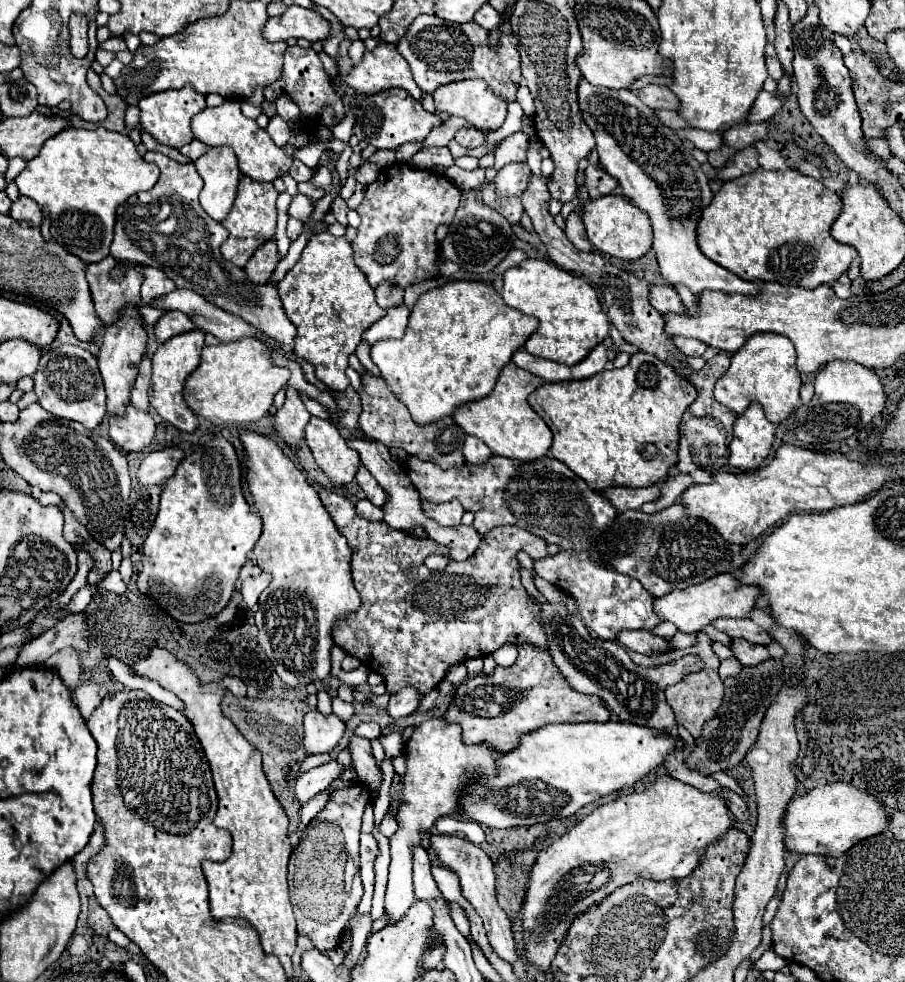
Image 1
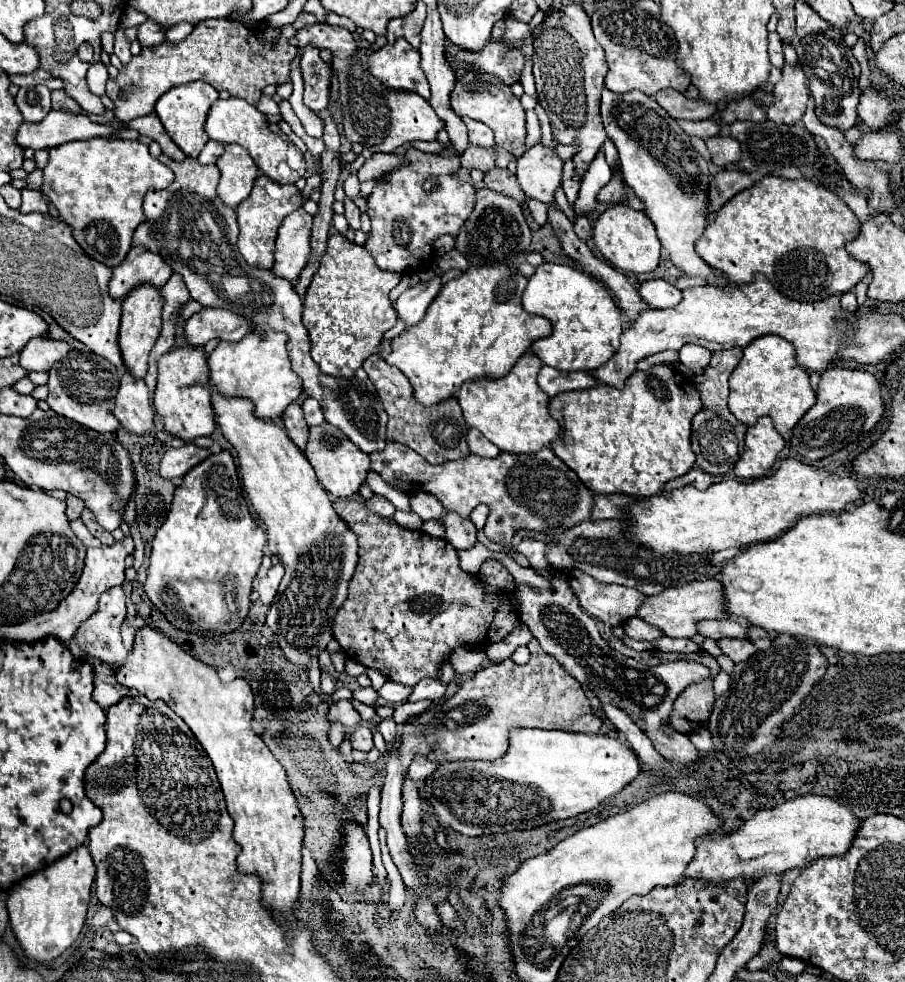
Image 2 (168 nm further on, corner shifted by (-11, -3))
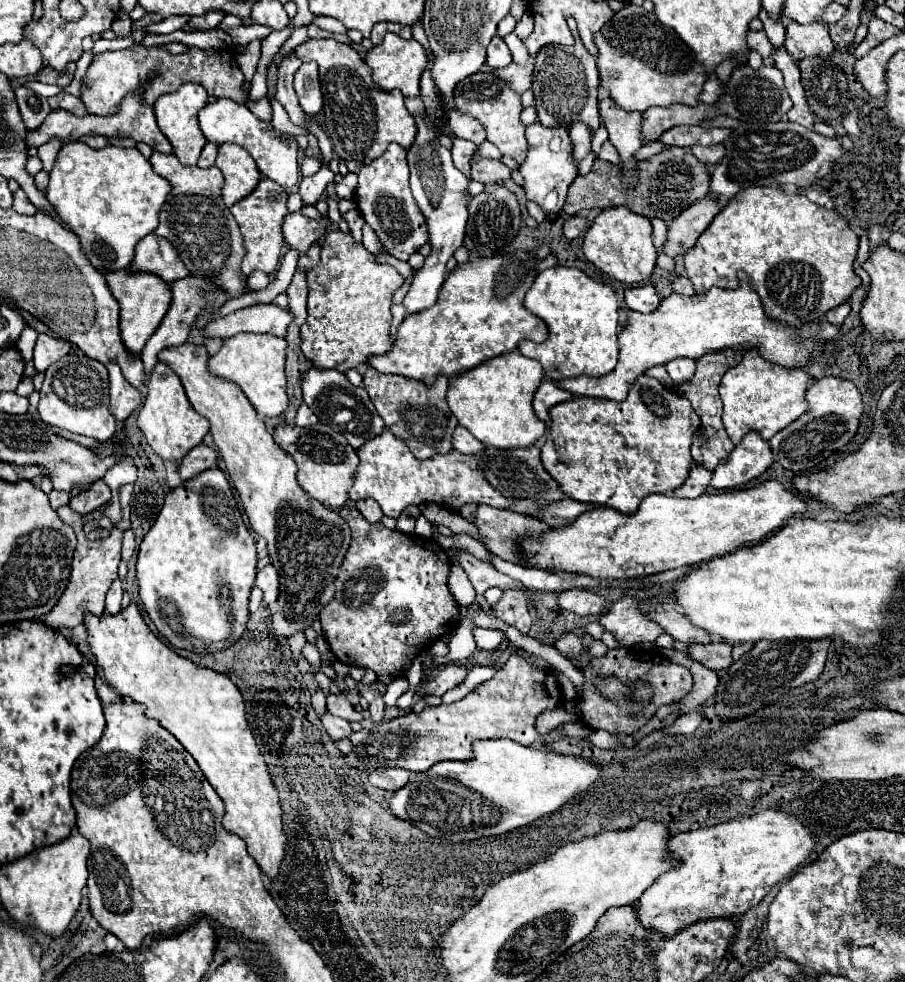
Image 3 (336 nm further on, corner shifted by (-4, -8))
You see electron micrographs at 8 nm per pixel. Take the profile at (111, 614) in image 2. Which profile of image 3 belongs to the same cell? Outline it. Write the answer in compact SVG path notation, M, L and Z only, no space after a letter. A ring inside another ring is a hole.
M115 578L105 600L105 614L117 614L121 610L121 596L123 596L123 580Z

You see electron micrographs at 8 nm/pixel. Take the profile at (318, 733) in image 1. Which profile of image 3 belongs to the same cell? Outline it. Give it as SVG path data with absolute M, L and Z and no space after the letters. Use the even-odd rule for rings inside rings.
M341 692L341 694L329 694L327 696L327 710L339 718L345 718L349 722L361 722L361 712L357 712L351 702L347 700L347 694Z

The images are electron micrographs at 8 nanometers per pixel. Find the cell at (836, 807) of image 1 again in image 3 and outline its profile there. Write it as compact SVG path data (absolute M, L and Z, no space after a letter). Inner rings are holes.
M763 810L749 818L675 834L667 842L667 854L675 856L677 864L635 900L637 920L645 930L673 938L695 922L741 916L757 906L779 880L791 876L813 846L811 830L781 810Z

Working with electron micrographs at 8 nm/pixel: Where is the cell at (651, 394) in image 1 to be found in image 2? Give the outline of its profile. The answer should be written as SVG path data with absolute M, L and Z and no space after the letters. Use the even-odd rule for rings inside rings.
M652 365L648 371L632 373L622 389L598 383L590 389L558 393L550 399L548 411L560 423L562 437L552 451L590 487L594 493L622 493L632 497L652 497L664 483L688 473L696 461L690 449L690 421L702 409L696 387L674 367Z

